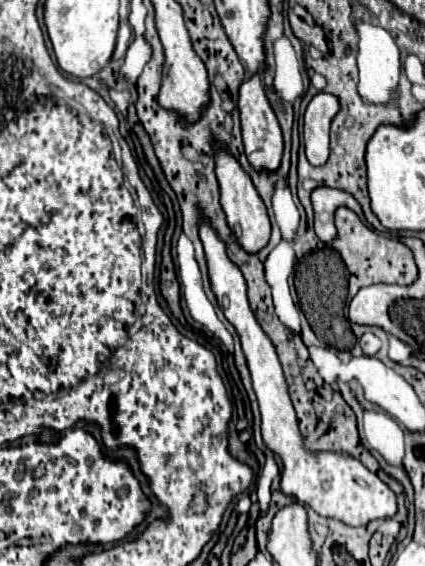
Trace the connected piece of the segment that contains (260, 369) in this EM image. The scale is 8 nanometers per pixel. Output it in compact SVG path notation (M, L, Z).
M202 214L198 218L198 230L200 230L204 254L206 254L212 292L216 294L218 306L222 308L226 320L236 328L242 342L242 350L246 354L254 392L260 404L264 444L268 446L268 450L272 450L276 456L282 458L282 474L280 474L282 492L286 496L296 498L302 504L308 504L316 514L340 520L348 526L362 526L378 518L392 518L396 514L394 492L374 472L370 472L360 460L340 452L312 454L304 450L302 436L298 430L298 418L288 396L288 386L282 374L278 354L250 308L250 302L246 296L246 280L240 268L228 258L226 244L220 240L218 232Z

